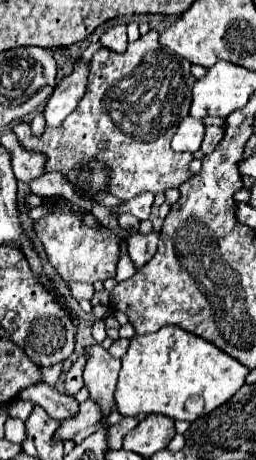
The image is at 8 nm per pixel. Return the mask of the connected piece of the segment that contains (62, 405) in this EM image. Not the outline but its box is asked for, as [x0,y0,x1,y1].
[19,383,79,421]

